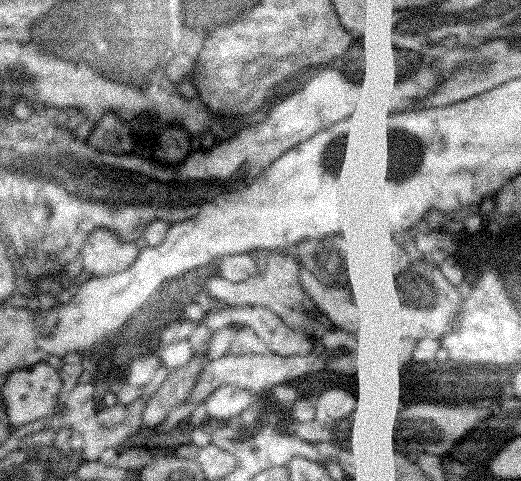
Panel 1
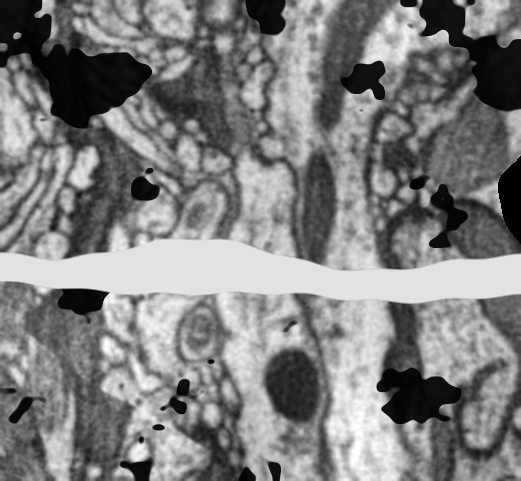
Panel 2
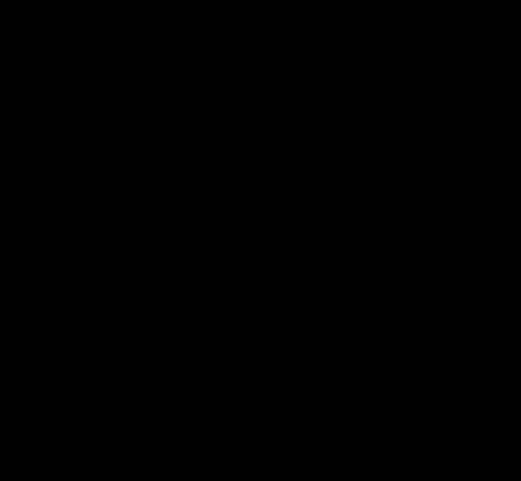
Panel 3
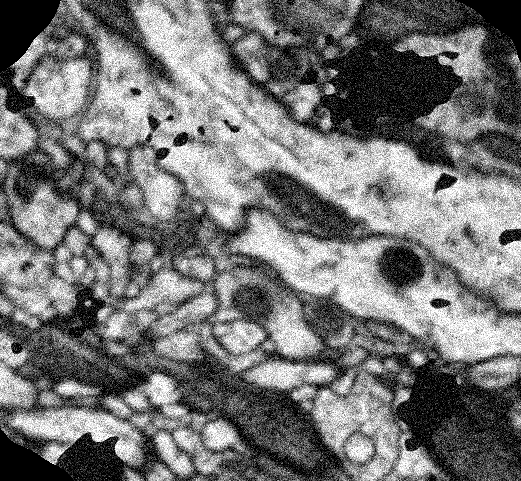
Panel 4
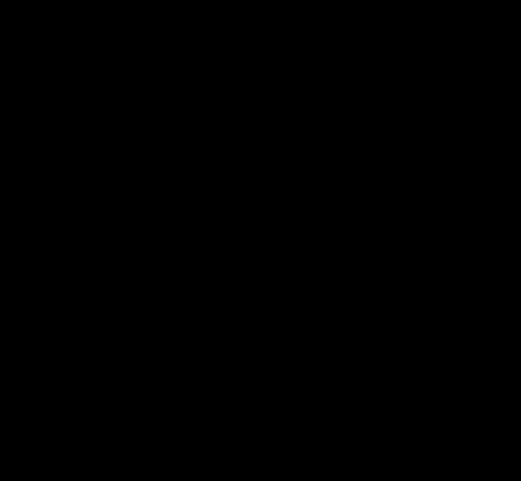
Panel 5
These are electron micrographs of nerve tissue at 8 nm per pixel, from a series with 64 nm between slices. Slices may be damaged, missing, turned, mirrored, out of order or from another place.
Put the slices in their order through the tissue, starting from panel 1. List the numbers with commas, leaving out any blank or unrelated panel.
1, 2, 4

